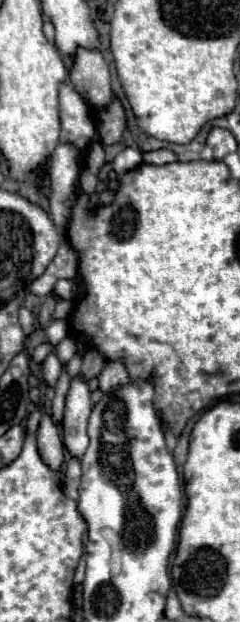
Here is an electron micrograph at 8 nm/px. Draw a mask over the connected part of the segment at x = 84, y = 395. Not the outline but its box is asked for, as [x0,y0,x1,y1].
[62,377,92,459]

